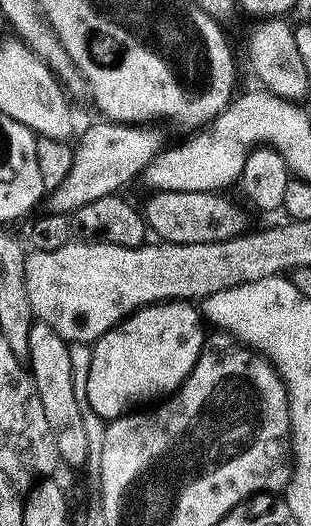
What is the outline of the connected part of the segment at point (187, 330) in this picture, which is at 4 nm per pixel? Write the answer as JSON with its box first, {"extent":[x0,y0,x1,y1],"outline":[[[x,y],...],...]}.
{"extent":[83,301,207,422],"outline":[[[170,301],[140,309],[134,317],[116,325],[92,346],[89,382],[83,385],[83,397],[86,402],[89,400],[88,408],[93,408],[102,417],[102,422],[117,421],[150,403],[172,397],[191,371],[195,371],[201,352],[205,350],[207,325],[198,306],[193,303],[189,306],[189,317],[177,317],[177,309],[185,313],[189,303]]]}

